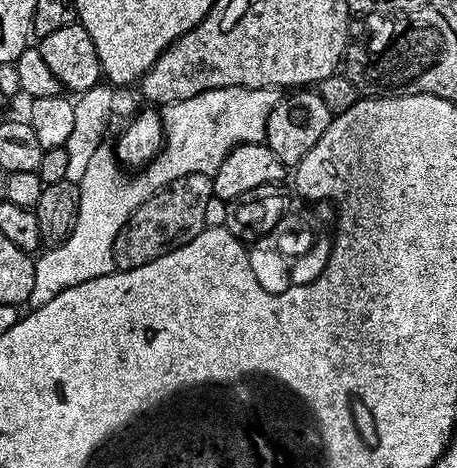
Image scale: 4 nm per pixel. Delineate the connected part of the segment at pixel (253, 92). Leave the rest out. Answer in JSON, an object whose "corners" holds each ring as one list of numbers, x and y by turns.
{"corners":[[217,88,208,90,204,94,196,94,196,98,188,98,184,102,165,105,161,109,162,117,162,148,158,155,145,165,144,170,135,171,134,176,125,176,118,167,120,161,115,149,103,146,92,154,88,167,84,169,84,178,77,184,79,188,79,210,76,214,74,229,67,235,62,244,47,247,34,260,34,285,28,301,31,309,44,306,44,302,52,302,56,294,68,290,72,286,80,286,80,282,88,282,92,278,107,276,115,271,114,243,116,234,128,222,128,218,141,204,148,202,148,198,159,188,168,186,175,178,184,174,204,174,213,177,214,172,224,162,224,158,237,144,261,144,266,138,268,114,277,106,280,92,277,88]]}

